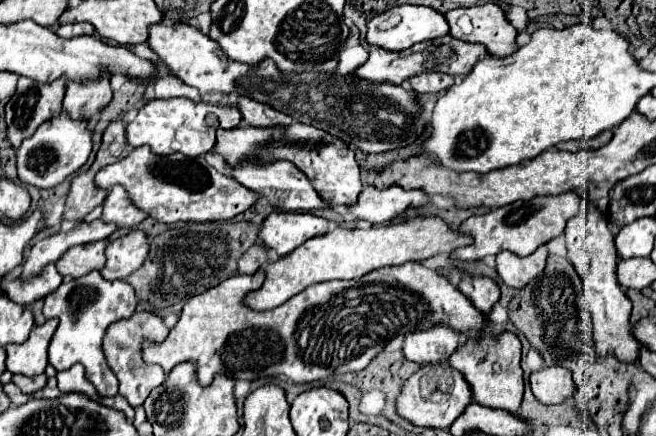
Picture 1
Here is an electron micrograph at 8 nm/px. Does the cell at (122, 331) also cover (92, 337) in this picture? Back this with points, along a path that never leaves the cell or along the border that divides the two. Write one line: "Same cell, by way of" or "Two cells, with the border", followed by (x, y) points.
Two cells, with the border (119, 388), (118, 378), (108, 365), (107, 357), (103, 350), (103, 340), (107, 330), (114, 323), (124, 319), (131, 319), (132, 315), (137, 312)

